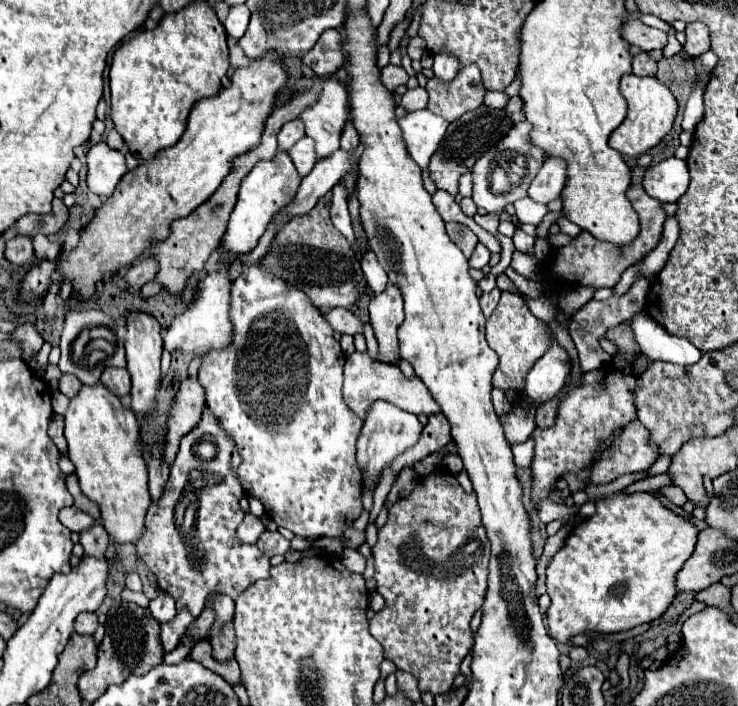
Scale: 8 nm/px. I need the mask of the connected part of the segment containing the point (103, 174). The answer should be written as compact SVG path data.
M96 143L90 147L88 155L88 187L100 197L110 197L118 181L124 177L126 163L124 155L116 149L110 149L106 143Z

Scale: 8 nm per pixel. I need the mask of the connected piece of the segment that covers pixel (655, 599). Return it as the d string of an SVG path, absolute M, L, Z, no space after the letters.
M612 493L610 497L598 501L592 519L574 527L564 547L548 565L546 585L552 605L546 617L550 635L560 643L570 643L572 637L582 635L584 631L620 633L658 619L676 597L674 579L686 563L686 557L692 555L696 535L698 529L694 525L664 509L658 497L650 493Z

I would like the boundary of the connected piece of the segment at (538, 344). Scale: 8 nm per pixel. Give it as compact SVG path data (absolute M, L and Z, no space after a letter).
M502 291L494 313L486 321L486 341L500 357L500 365L494 373L494 387L504 391L516 389L518 393L524 389L526 373L552 345L548 325L532 317L526 301L518 293L510 293L510 291Z

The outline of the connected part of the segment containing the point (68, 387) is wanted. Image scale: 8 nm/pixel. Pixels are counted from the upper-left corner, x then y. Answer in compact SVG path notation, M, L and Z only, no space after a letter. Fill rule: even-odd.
M62 375L62 379L60 379L60 391L66 397L74 397L74 393L78 393L78 389L82 389L82 383L78 381L78 377L74 377L74 375Z

